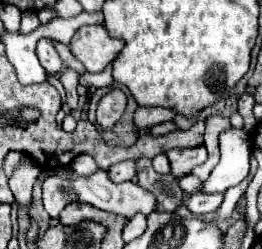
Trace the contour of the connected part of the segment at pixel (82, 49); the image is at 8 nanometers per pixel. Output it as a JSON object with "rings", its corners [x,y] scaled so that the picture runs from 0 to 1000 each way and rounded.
{"rings":[[[393,96],[309,104],[263,177],[279,225],[302,249],[317,249],[317,265],[340,289],[385,289],[408,257],[424,257],[447,233],[469,185],[477,169],[416,145]]]}

